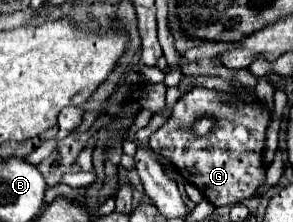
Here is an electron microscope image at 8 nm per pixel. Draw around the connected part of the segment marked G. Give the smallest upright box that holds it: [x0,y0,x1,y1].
[151,88,269,206]

